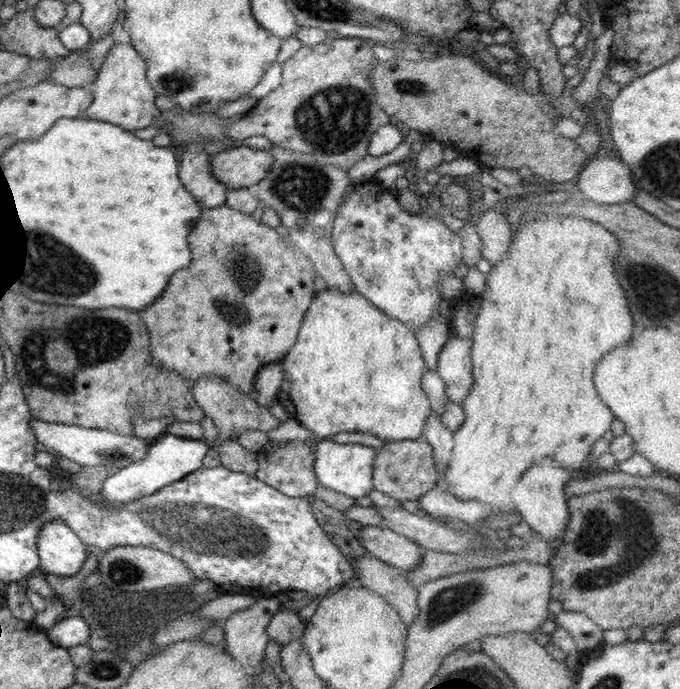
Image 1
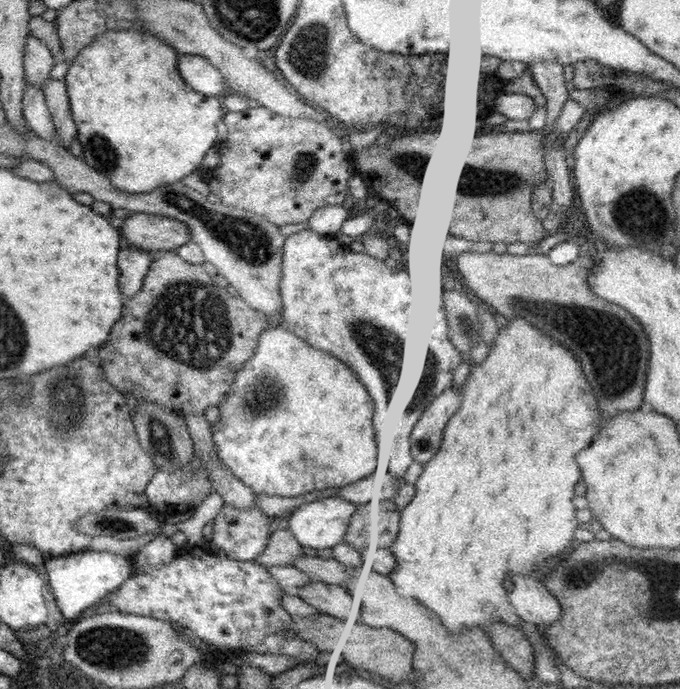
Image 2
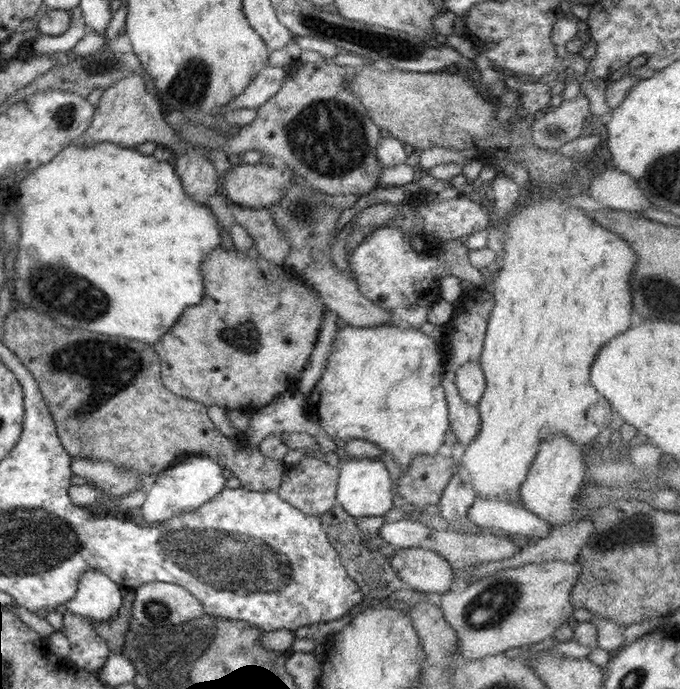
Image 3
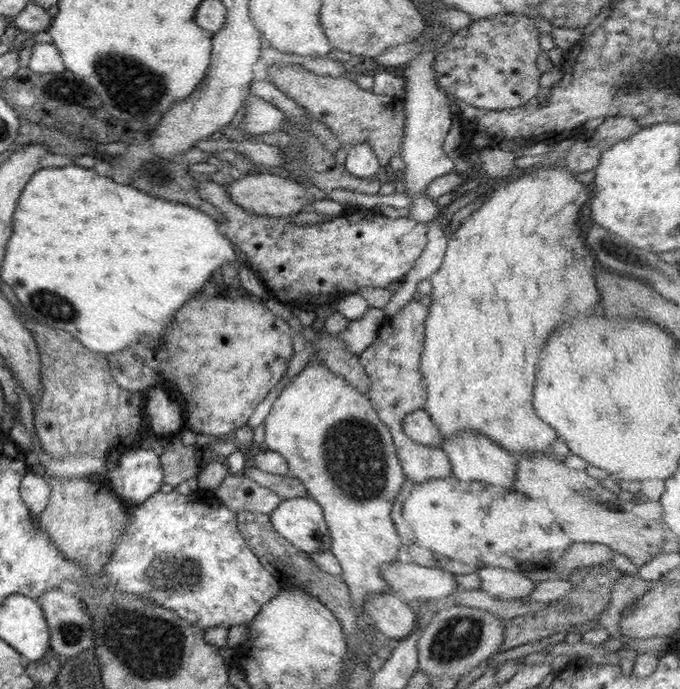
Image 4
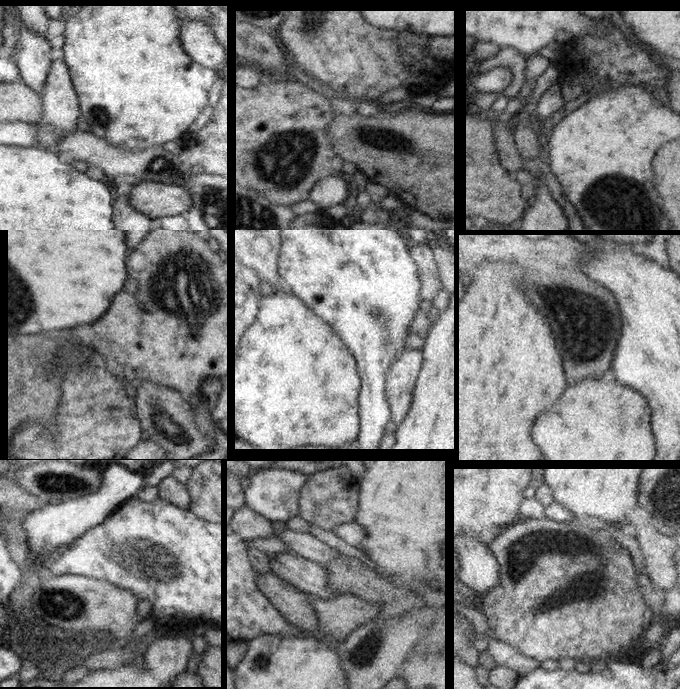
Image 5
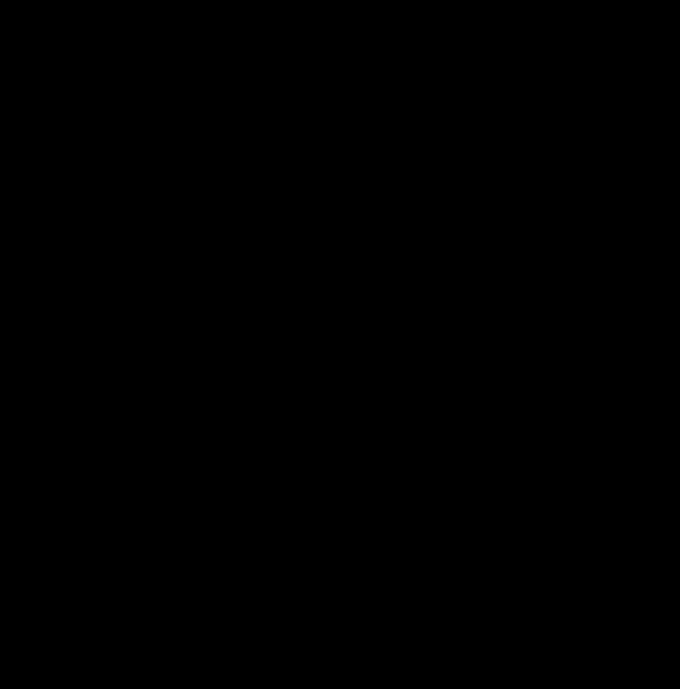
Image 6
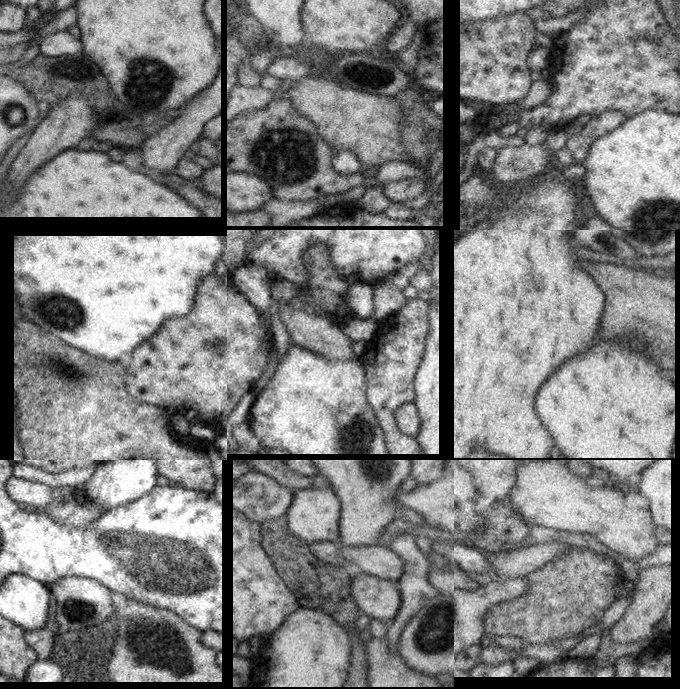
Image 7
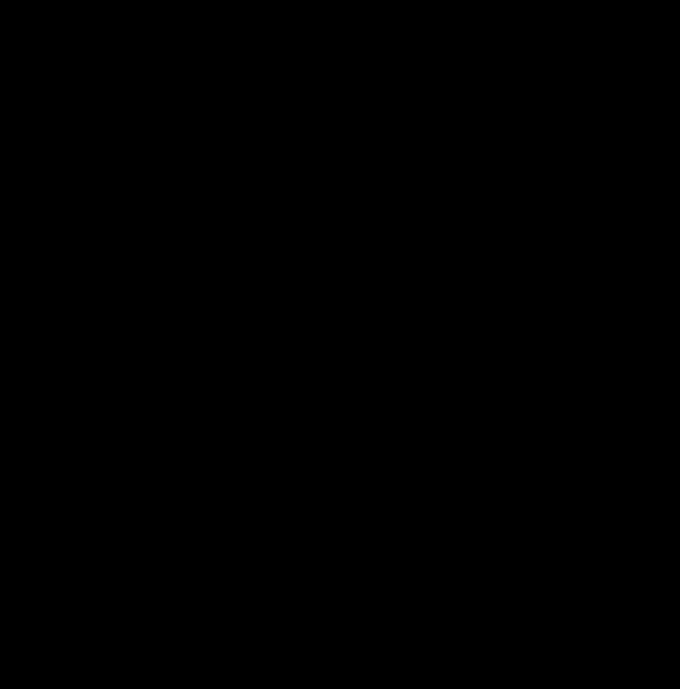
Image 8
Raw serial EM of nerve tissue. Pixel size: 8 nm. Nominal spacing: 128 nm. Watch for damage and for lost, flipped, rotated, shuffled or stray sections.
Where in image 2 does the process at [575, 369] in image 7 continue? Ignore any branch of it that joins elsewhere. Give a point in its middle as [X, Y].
[639, 476]

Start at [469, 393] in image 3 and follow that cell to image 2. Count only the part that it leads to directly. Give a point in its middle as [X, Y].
[425, 438]

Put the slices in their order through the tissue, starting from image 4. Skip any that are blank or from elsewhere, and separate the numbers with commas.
4, 7, 3, 1, 5, 2

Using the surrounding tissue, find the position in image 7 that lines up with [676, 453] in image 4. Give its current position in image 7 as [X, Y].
[663, 443]

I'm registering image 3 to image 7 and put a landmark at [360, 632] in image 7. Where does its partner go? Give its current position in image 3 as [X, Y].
[418, 610]

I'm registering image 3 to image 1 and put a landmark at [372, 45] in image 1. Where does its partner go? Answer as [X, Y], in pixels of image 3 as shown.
[364, 61]

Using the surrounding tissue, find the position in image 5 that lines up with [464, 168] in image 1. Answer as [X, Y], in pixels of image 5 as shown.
[412, 214]

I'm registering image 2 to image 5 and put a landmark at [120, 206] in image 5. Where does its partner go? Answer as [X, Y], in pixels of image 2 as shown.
[129, 238]

